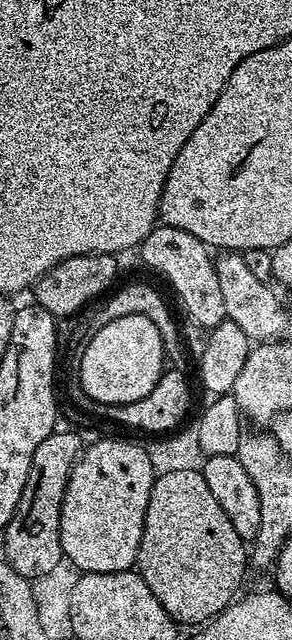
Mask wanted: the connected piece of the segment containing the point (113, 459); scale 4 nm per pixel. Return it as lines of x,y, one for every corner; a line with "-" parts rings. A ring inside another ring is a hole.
103,437
100,441
95,441
86,446
80,453
78,461
76,461
71,478
67,484
65,491
65,499
61,503
61,547
63,548
63,556
68,562
79,568
83,573
126,573
138,562
139,544
141,543
141,535
143,534
143,524
145,523
145,511
149,503
149,495
151,488
155,482
157,474
153,466
150,465
149,455
146,448
142,444
140,446
135,441
122,441
119,437

